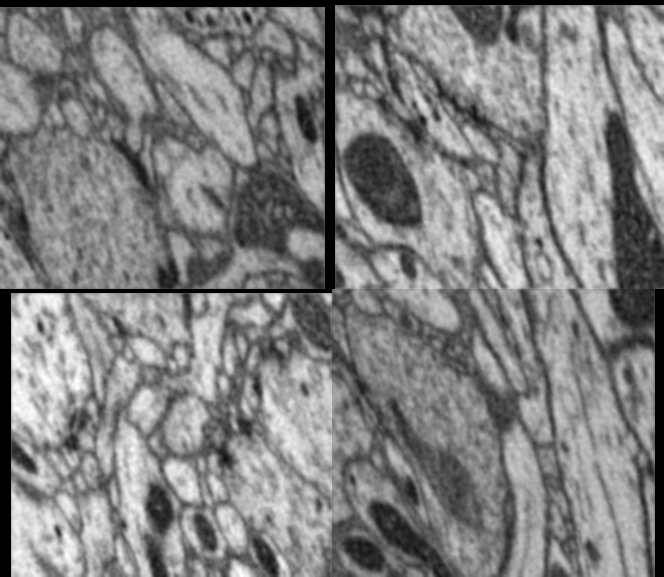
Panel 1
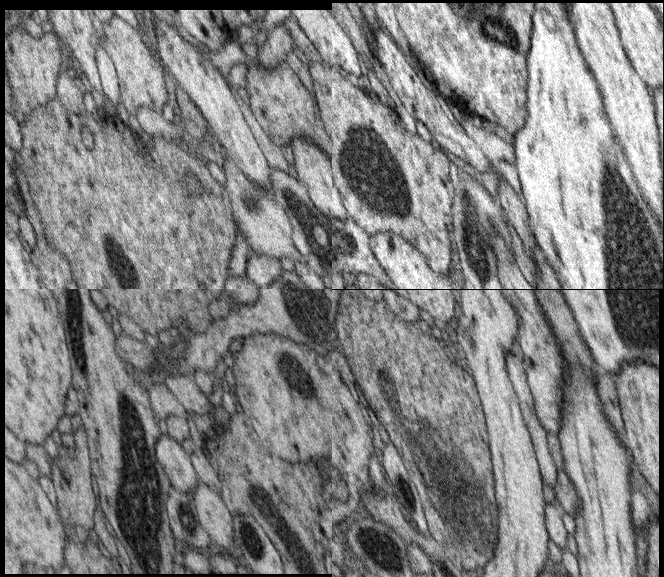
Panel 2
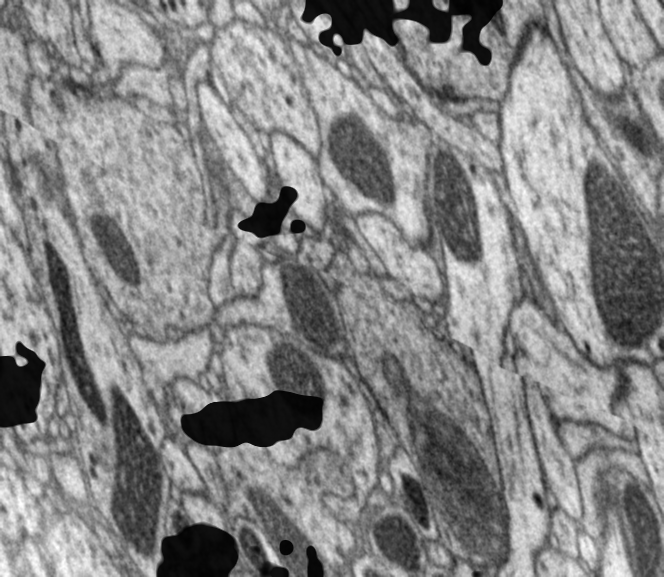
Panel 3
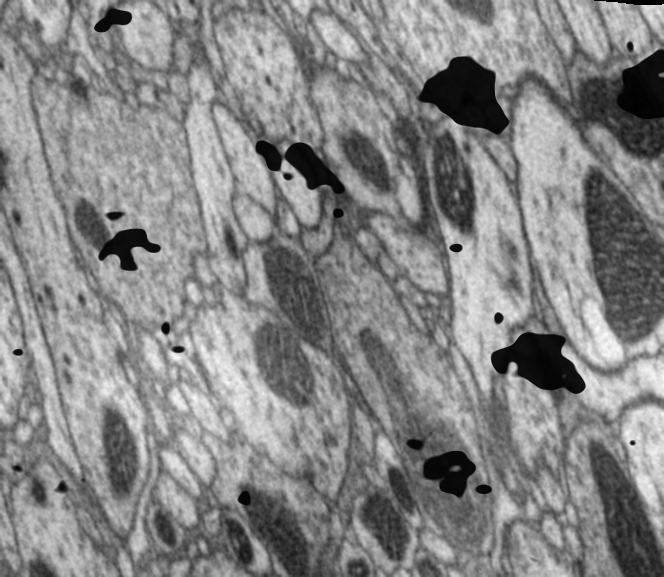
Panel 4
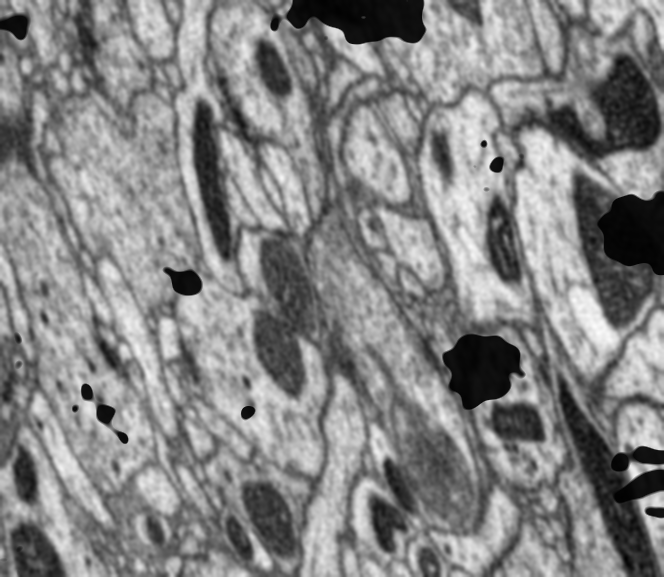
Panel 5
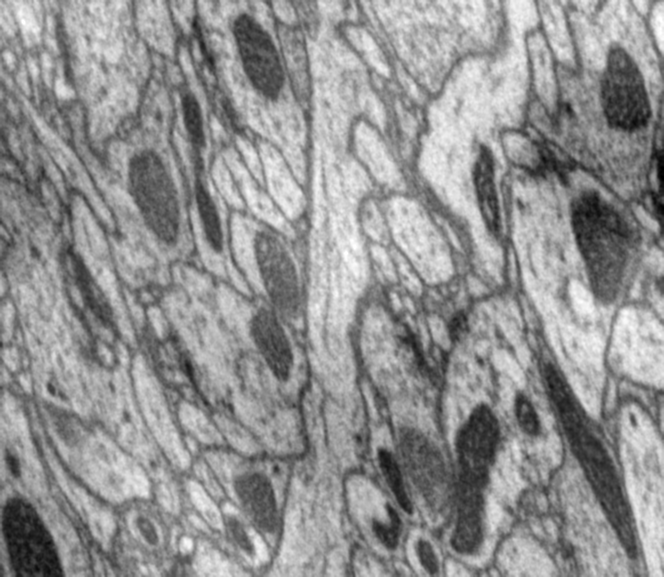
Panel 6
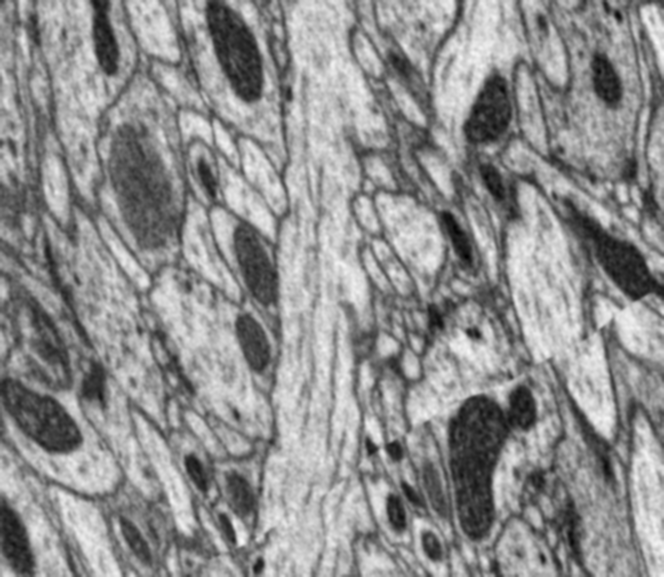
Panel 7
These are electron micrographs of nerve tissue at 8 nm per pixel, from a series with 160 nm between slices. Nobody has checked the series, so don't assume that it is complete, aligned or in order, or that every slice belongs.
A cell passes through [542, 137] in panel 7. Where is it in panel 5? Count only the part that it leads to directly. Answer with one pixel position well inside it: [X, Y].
[555, 44]

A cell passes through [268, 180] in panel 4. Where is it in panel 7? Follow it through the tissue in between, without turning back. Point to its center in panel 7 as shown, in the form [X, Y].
[242, 198]

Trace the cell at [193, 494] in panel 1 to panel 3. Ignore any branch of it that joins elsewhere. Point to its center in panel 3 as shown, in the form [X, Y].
[185, 477]

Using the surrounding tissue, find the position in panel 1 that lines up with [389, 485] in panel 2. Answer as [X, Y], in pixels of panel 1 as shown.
[384, 484]

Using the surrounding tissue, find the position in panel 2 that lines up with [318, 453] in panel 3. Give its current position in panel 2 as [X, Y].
[312, 444]

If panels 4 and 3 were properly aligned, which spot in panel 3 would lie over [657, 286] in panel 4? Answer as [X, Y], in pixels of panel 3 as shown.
[646, 280]

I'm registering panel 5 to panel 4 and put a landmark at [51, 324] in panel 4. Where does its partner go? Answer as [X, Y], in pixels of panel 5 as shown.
[51, 324]

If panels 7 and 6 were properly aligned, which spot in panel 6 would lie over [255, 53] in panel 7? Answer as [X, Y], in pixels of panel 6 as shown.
[263, 48]

